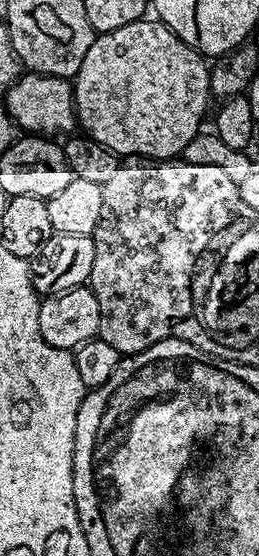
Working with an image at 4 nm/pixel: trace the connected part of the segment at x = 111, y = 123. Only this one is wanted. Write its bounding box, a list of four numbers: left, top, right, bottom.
[72,18,212,160]

